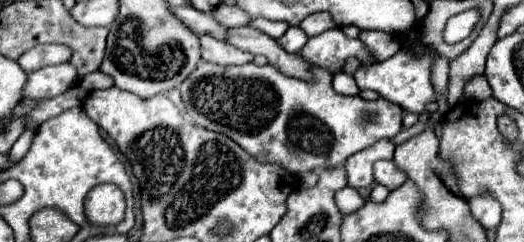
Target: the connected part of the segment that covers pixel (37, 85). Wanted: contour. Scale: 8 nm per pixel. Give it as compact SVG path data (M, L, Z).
M65 62L57 66L45 66L29 74L23 90L23 98L51 98L69 90L79 80L77 70Z

